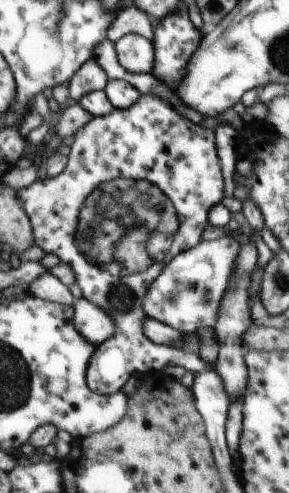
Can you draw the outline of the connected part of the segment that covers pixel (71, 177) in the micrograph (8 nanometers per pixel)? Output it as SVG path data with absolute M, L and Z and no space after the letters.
M140 95L140 98L127 109L113 108L112 112L107 116L95 117L88 121L87 124L81 126L73 134L72 145L65 150L68 160L61 173L53 177L47 177L41 181L34 181L26 188L17 189L17 201L24 208L24 212L29 216L32 222L34 233L34 243L40 247L46 254L56 255L61 263L69 264L72 267L76 277L77 287L81 290L81 295L91 300L97 307L106 311L110 318L114 321L114 332L110 338L102 341L95 349L95 353L91 357L91 361L87 365L87 384L88 388L95 393L109 395L121 394L126 389L129 376L144 375L145 373L157 373L163 371L165 366L179 366L185 371L197 373L207 370L208 366L204 364L197 354L184 352L171 346L162 346L149 341L142 332L142 319L145 317L142 308L142 299L149 287L149 284L157 277L159 269L148 267L156 262L167 262L173 256L185 250L195 247L203 239L203 227L207 225L207 211L209 207L213 207L215 203L221 201L223 197L223 183L221 183L221 173L219 173L219 161L215 155L215 143L213 143L213 131L209 128L203 129L197 125L193 125L191 121L183 119L179 113L175 113L173 109L169 109L167 105L163 105L159 99L151 95Z

